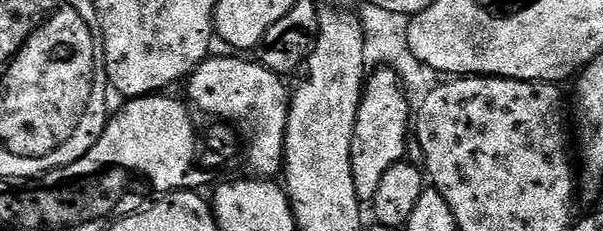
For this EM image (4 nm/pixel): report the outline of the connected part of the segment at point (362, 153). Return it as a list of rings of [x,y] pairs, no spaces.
[[[378,68],[369,75],[368,93],[358,106],[356,128],[352,136],[352,180],[356,180],[356,196],[363,204],[373,203],[376,188],[388,168],[403,161],[408,154],[406,129],[412,126],[412,106],[407,91],[400,85],[396,71]]]

